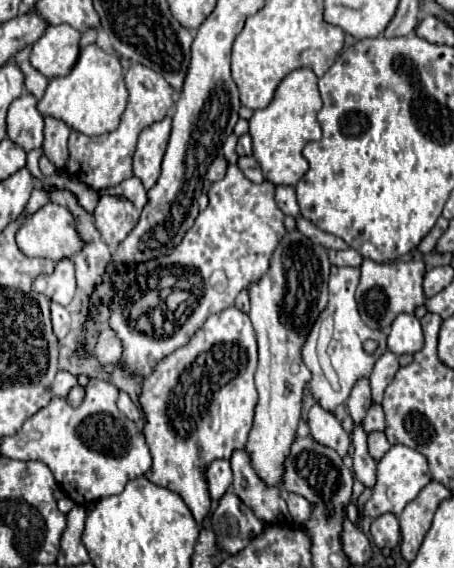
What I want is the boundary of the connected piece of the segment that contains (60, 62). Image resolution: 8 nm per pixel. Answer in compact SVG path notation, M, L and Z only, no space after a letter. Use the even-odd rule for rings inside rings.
M69 24L47 26L43 36L33 44L31 66L43 76L67 76L79 56L81 34Z

